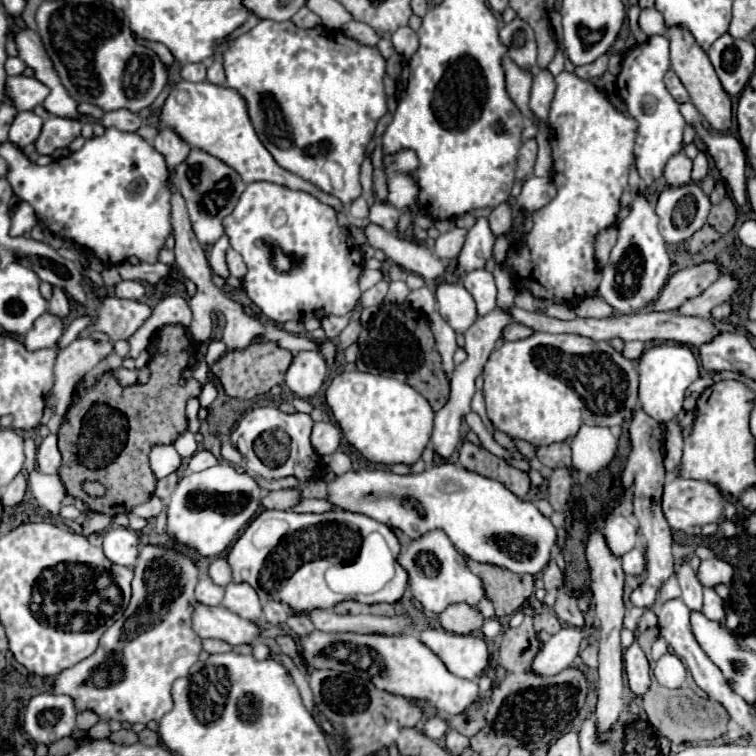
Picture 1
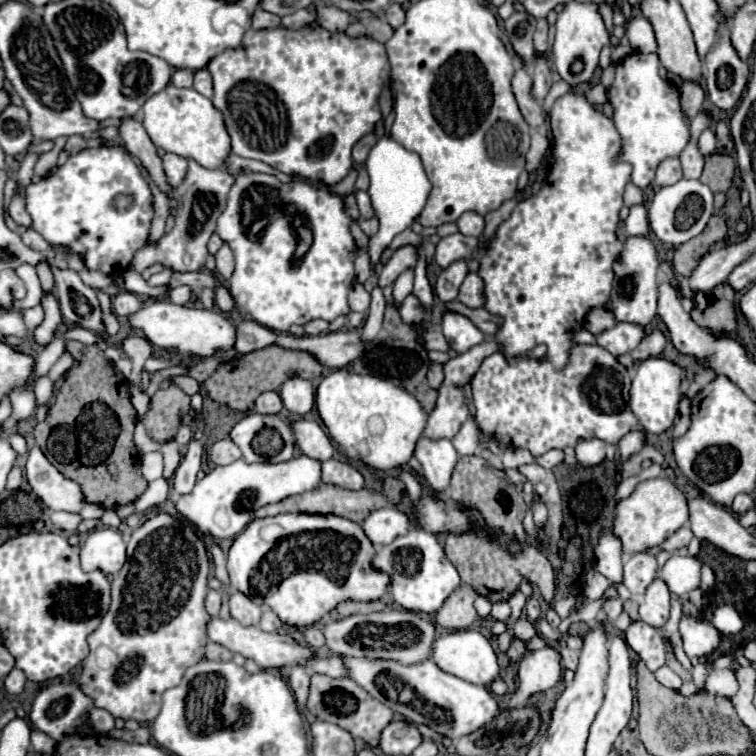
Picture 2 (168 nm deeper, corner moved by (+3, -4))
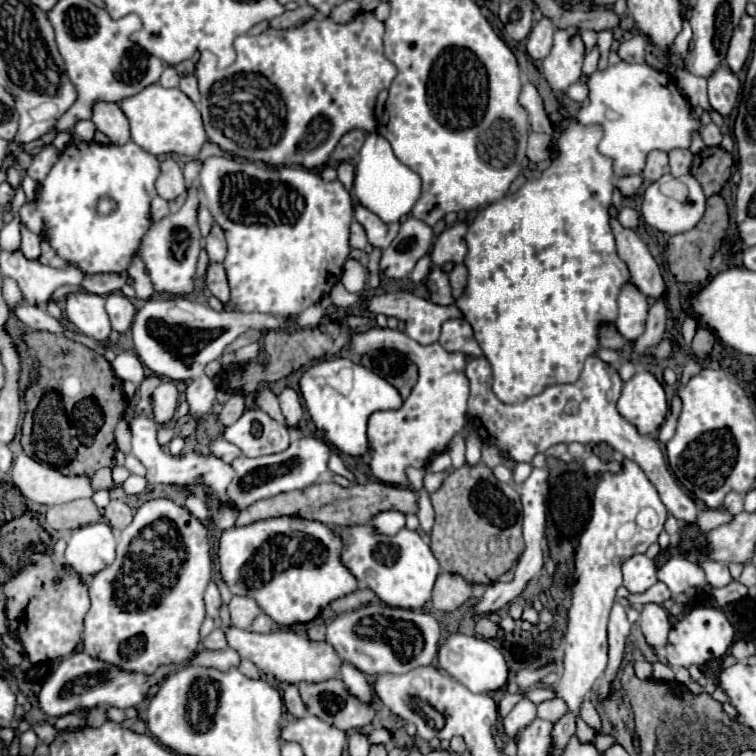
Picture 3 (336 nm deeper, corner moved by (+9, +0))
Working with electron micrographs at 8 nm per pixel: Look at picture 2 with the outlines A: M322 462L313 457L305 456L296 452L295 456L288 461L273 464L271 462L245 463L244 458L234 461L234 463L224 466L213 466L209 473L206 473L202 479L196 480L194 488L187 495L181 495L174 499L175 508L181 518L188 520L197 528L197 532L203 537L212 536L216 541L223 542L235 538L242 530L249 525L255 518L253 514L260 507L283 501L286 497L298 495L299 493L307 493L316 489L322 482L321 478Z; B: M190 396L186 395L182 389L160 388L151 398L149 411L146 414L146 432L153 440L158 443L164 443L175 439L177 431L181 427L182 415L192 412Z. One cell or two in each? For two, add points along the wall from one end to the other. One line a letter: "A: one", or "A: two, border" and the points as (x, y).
A: one
B: one

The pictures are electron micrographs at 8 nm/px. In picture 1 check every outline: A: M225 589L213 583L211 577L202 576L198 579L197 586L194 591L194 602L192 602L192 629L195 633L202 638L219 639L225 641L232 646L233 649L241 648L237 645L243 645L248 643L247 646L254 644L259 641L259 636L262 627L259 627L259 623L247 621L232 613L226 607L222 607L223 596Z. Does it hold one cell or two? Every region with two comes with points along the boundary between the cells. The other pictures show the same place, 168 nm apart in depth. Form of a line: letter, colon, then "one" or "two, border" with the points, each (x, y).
A: two, border (195, 601), (210, 605), (221, 604)

